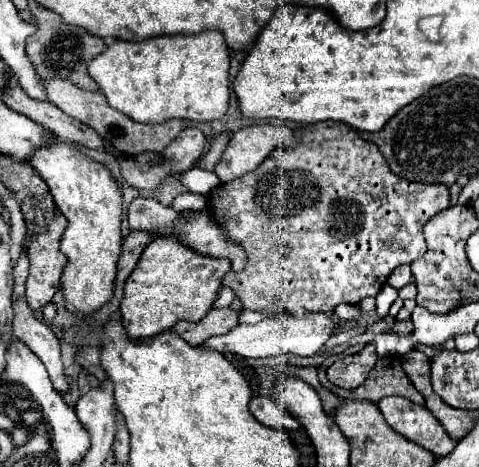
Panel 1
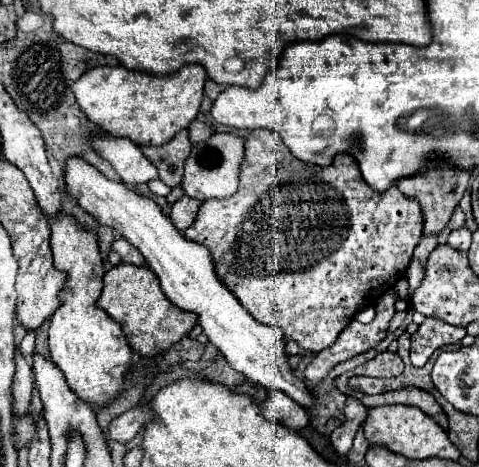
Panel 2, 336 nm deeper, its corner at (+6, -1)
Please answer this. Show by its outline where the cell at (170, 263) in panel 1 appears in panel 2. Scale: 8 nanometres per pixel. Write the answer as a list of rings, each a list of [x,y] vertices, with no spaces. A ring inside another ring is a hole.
[[[120,263],[104,275],[104,289],[98,299],[98,307],[104,309],[114,321],[120,323],[132,351],[144,357],[158,357],[176,345],[198,323],[194,313],[178,309],[162,291],[158,277],[150,267],[136,267]]]

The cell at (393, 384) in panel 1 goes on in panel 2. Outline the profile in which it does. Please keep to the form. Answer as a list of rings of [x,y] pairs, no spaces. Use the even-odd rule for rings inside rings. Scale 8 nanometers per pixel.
[[[406,387],[406,389],[396,389],[396,391],[386,391],[382,395],[360,395],[360,401],[366,407],[378,407],[378,405],[412,405],[422,409],[426,415],[434,417],[436,423],[442,429],[448,429],[448,417],[442,411],[442,407],[436,403],[432,393],[426,393],[416,387]]]

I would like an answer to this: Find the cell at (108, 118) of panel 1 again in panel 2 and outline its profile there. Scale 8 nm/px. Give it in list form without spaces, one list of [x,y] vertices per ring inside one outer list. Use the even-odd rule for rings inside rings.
[[[182,129],[176,133],[174,139],[160,147],[140,147],[146,159],[156,165],[160,171],[160,181],[164,181],[168,187],[176,187],[182,181],[184,175],[184,161],[188,159],[192,151],[192,143],[188,139],[188,129]]]

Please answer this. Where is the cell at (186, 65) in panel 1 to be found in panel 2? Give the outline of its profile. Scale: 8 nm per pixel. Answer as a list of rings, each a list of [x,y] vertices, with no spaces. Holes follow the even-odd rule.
[[[186,65],[178,73],[158,77],[152,73],[130,71],[118,67],[94,67],[86,71],[74,85],[72,93],[88,121],[98,125],[112,137],[126,137],[134,145],[164,145],[180,129],[186,129],[200,111],[204,97],[206,71],[202,65]]]

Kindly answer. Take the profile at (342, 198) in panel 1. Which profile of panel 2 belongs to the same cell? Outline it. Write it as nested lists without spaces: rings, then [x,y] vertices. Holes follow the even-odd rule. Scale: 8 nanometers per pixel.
[[[256,129],[256,131],[250,131],[250,135],[244,143],[244,159],[240,163],[238,191],[232,197],[226,197],[226,199],[204,201],[200,205],[196,221],[184,231],[184,237],[208,247],[210,255],[212,255],[212,261],[214,261],[214,267],[216,267],[218,279],[226,285],[226,289],[230,289],[234,293],[234,297],[242,303],[242,307],[256,321],[260,321],[264,325],[270,325],[270,327],[278,327],[284,333],[284,339],[292,339],[302,349],[318,353],[318,351],[330,347],[336,341],[338,333],[352,321],[352,317],[360,309],[370,307],[376,297],[390,291],[404,277],[406,267],[410,265],[410,259],[412,259],[412,251],[418,245],[418,239],[422,237],[422,211],[418,209],[418,203],[414,199],[404,197],[396,187],[388,189],[386,193],[376,193],[362,179],[358,163],[350,155],[336,155],[334,163],[328,165],[328,167],[296,165],[296,159],[290,155],[290,151],[284,147],[282,139],[276,133],[272,133],[268,129]]]

